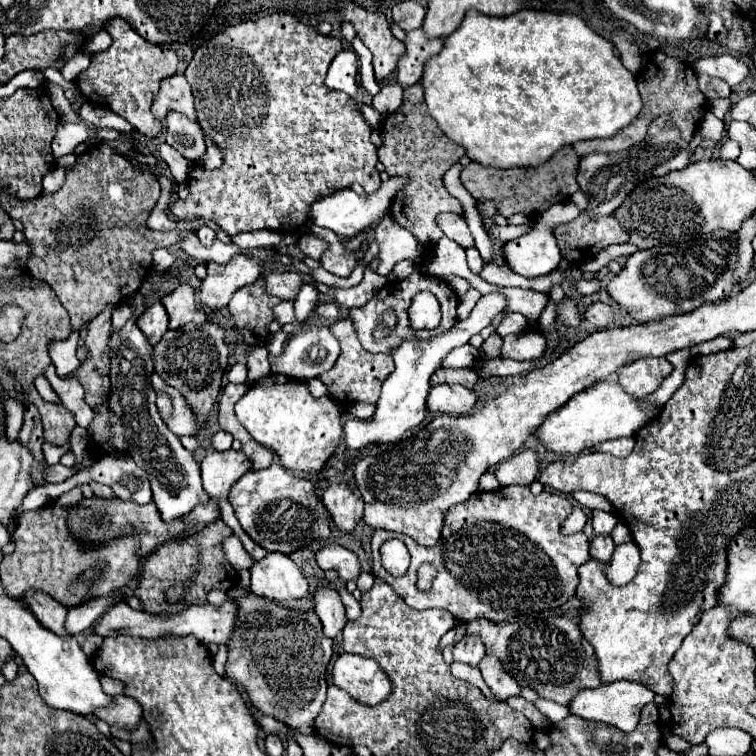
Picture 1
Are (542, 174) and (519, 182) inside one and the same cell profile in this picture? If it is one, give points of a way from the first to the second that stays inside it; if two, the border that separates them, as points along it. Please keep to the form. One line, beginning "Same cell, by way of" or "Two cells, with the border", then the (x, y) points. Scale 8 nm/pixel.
Same cell, by way of (530, 183)

